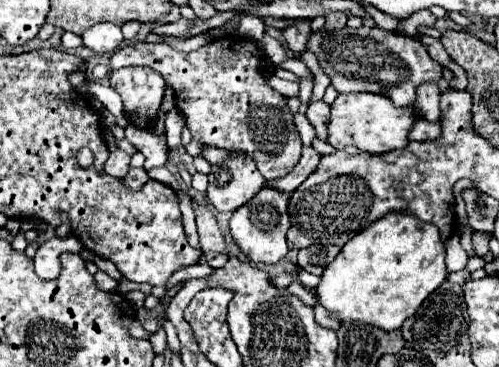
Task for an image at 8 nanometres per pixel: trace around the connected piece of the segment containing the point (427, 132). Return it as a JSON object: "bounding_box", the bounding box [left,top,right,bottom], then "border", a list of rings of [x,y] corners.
{"bounding_box":[411,120,439,140],"border":[[[417,120],[411,128],[411,140],[435,140],[439,138],[439,122],[427,122],[427,120]]]}

